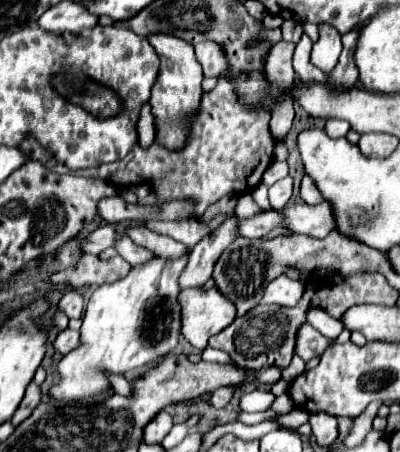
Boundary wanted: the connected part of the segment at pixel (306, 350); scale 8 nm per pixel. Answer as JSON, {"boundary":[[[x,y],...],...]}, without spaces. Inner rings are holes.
{"boundary":[[[302,324],[302,328],[298,328],[298,340],[296,340],[296,354],[308,362],[312,356],[322,354],[328,346],[332,344],[332,340],[324,338],[318,330],[314,330],[310,324]]]}

